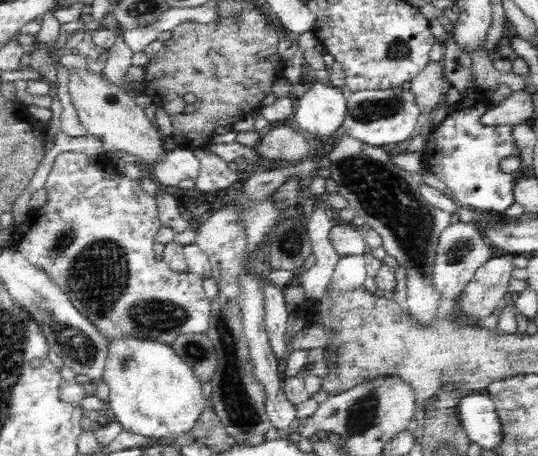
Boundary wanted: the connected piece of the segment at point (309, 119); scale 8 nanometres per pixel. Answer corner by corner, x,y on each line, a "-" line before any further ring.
315,82
310,89
298,99
294,123
296,129
303,131
303,134
314,135
316,139
330,137
343,127
344,119
347,116
347,94
330,83

